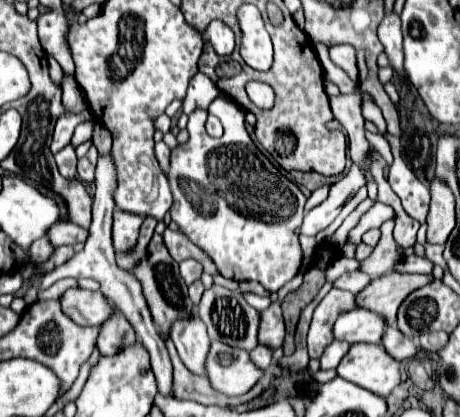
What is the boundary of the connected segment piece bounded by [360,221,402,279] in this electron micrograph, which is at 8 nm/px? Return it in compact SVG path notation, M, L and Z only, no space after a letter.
M394 221L384 223L380 229L382 229L382 237L378 245L374 247L372 255L360 265L360 271L368 273L372 279L392 271L392 267L402 259L402 255L398 255L398 243L394 241L394 235L392 235Z

